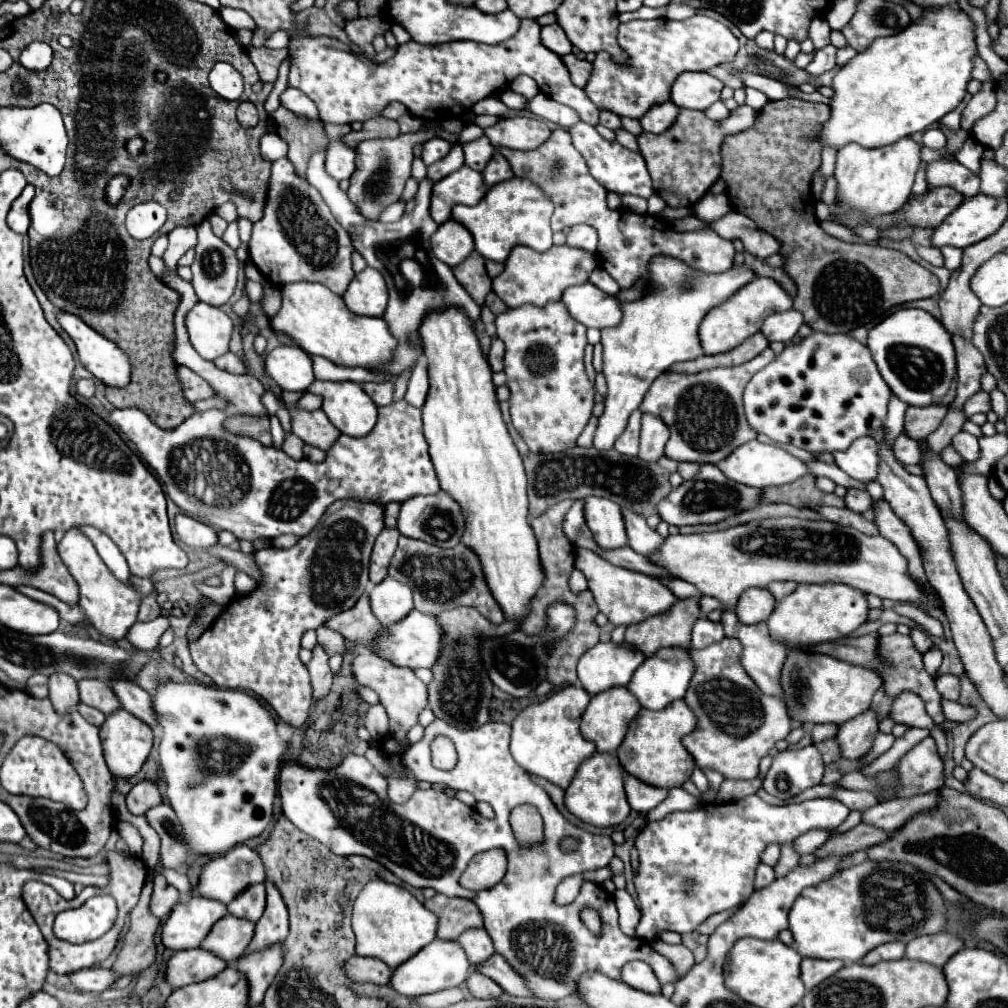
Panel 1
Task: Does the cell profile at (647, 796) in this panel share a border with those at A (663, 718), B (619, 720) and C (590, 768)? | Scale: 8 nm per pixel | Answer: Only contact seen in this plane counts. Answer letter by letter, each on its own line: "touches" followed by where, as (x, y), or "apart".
A: touches (647, 783)
B: apart
C: touches (625, 793)

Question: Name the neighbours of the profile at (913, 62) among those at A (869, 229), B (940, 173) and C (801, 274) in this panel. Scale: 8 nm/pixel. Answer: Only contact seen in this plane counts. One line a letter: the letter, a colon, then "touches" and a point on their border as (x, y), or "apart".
A: touches (874, 148)
B: apart
C: touches (820, 127)

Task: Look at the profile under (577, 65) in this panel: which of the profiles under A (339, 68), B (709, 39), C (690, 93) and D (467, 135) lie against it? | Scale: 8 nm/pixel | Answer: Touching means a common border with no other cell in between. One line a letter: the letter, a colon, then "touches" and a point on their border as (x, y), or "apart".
A: touches (569, 74)
B: touches (589, 74)
C: apart
D: apart

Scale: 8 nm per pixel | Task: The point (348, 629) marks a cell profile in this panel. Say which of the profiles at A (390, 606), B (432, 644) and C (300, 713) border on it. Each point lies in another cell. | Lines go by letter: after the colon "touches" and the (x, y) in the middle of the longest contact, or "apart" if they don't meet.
A: touches (372, 611)
B: touches (374, 635)
C: touches (346, 610)

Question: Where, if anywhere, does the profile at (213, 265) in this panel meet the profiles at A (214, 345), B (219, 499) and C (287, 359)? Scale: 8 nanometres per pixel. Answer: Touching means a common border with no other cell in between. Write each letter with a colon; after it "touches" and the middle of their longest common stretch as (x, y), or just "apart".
A: touches (210, 304)
B: touches (194, 291)
C: apart

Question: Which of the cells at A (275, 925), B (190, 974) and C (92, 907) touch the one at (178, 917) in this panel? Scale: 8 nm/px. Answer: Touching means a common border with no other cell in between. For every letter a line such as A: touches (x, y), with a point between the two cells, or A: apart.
A: apart
B: touches (187, 948)
C: apart

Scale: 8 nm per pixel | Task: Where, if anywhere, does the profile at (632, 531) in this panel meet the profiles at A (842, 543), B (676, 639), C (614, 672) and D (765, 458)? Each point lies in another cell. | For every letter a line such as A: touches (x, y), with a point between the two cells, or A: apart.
A: touches (657, 548)
B: apart
C: apart
D: apart

